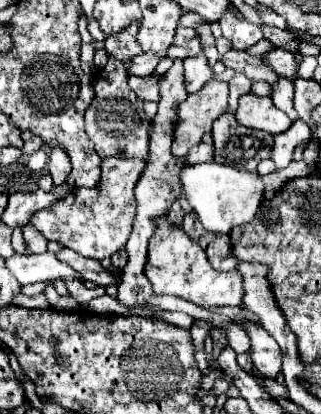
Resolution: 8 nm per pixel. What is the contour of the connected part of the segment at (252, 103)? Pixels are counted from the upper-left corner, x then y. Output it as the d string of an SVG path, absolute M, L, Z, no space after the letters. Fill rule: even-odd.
M244 94L240 98L240 104L234 112L238 124L254 128L254 130L262 130L268 132L272 136L286 132L292 124L292 120L274 106L272 98L266 96L256 96L256 94Z

